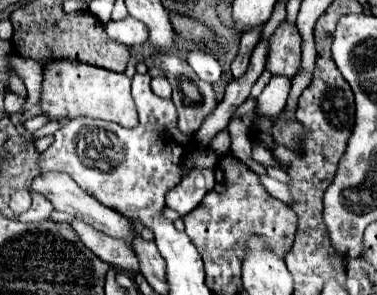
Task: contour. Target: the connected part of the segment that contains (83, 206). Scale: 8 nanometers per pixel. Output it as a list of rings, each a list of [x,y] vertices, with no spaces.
[[[42,172],[42,174],[38,174],[34,178],[32,188],[36,192],[44,194],[52,202],[52,206],[56,210],[68,212],[68,214],[76,216],[78,220],[82,220],[82,222],[98,228],[100,232],[104,232],[104,234],[108,234],[112,238],[124,238],[130,244],[130,230],[132,230],[130,222],[120,212],[116,212],[116,210],[100,204],[96,198],[92,198],[90,194],[86,194],[84,190],[80,190],[80,186],[76,186],[76,182],[72,178],[68,178],[68,174],[64,174],[64,172]]]

